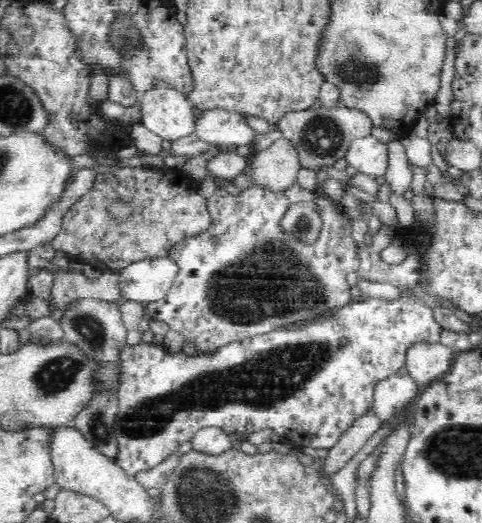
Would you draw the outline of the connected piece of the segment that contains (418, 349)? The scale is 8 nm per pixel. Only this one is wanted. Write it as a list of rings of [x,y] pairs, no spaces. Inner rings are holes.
[[[418,343],[406,352],[406,368],[411,378],[422,388],[445,374],[455,356],[456,349],[436,343]]]

